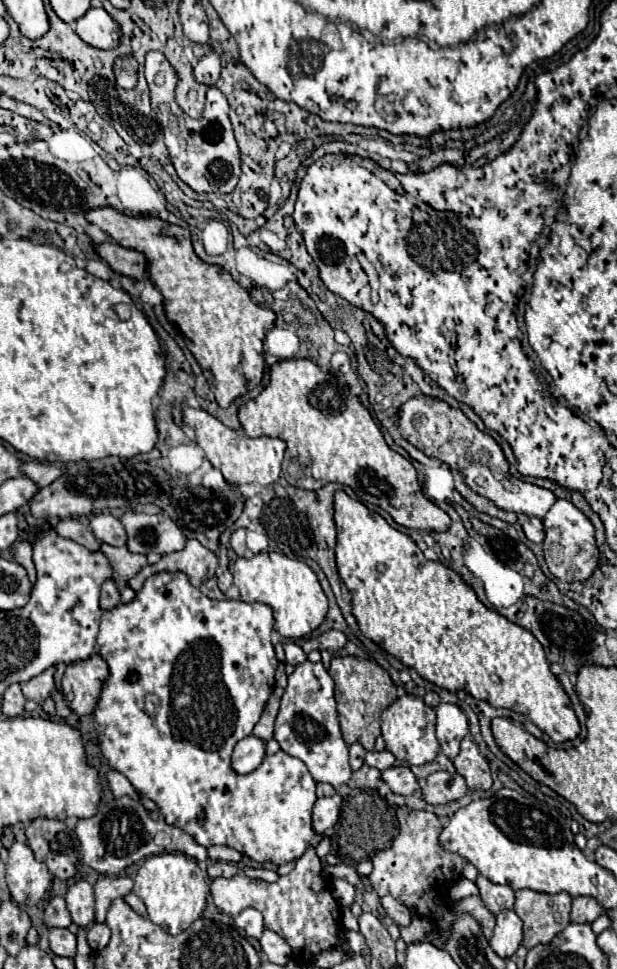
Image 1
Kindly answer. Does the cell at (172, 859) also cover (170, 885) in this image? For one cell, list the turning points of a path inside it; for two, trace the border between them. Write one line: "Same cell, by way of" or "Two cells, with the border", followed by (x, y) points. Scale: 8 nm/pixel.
Same cell, by way of (174, 872)

